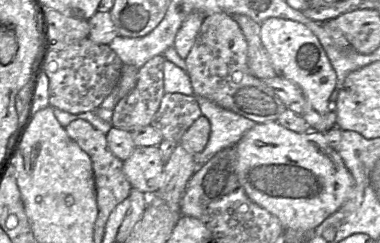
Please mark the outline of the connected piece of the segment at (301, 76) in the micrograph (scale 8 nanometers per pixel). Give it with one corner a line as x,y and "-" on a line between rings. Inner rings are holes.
270,17
260,24
260,39
276,75
292,81
302,90
305,98
302,117
310,130
313,126
321,126
337,78
318,38
302,23

